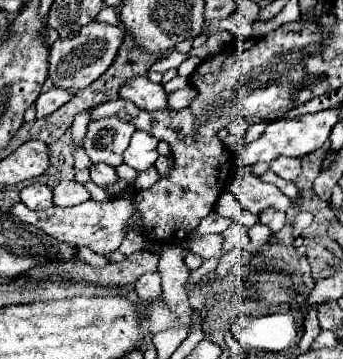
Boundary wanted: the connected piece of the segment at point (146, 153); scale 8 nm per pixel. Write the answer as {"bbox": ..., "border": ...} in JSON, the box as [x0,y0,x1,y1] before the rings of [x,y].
{"bbox":[123,131,157,171],"border":[[[135,131],[129,147],[123,151],[123,163],[137,171],[149,169],[157,161],[157,139],[145,131]]]}

